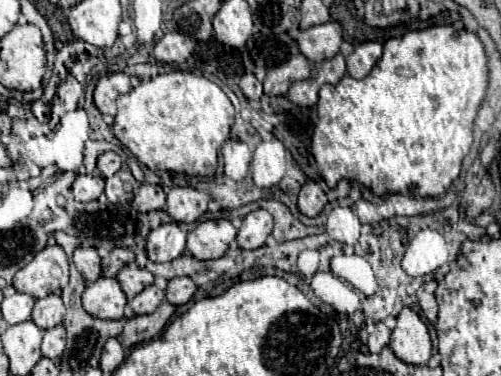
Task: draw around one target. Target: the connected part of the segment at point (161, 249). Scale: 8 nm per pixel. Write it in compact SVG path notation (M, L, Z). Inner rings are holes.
M163 223L147 235L147 257L157 263L173 261L185 253L185 239L187 233L177 223Z

